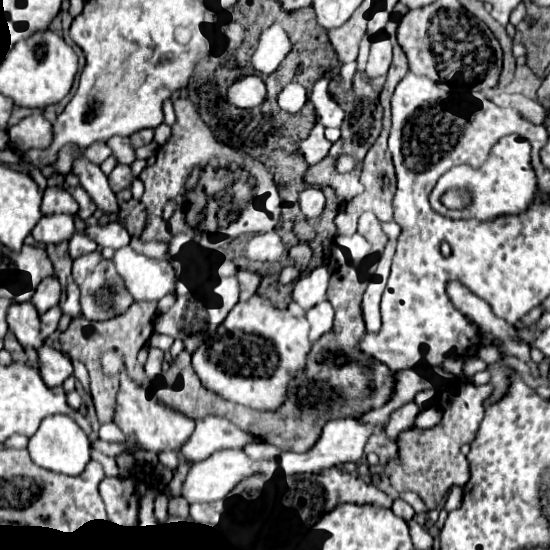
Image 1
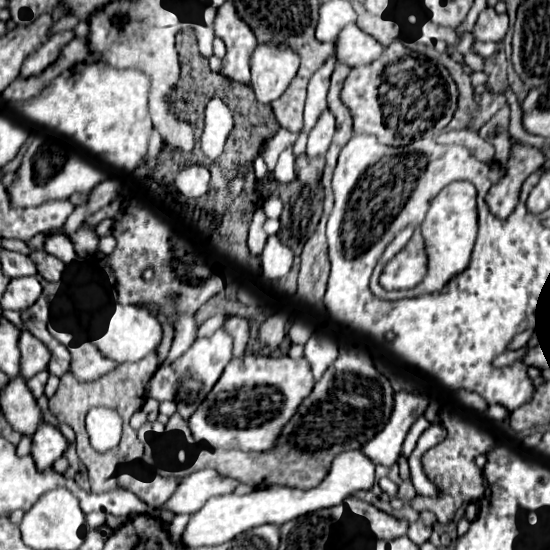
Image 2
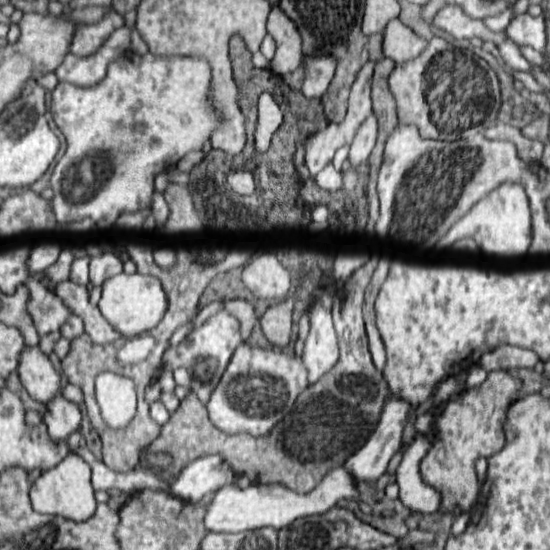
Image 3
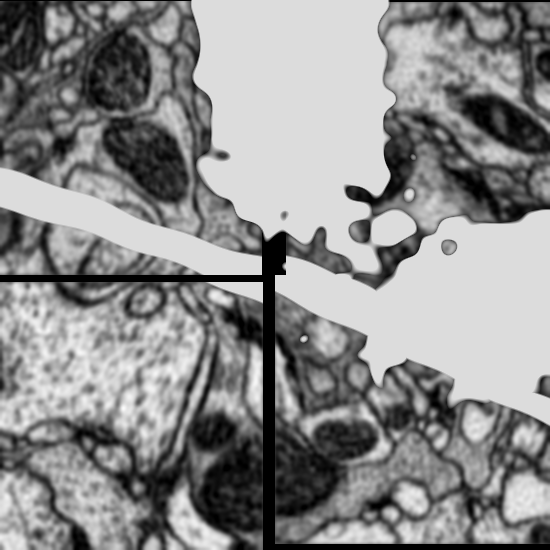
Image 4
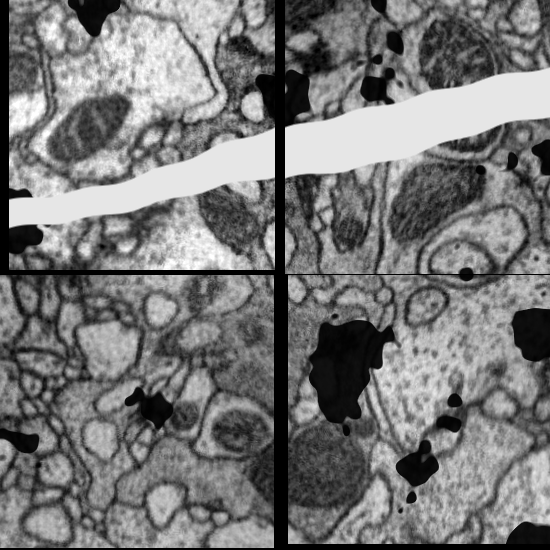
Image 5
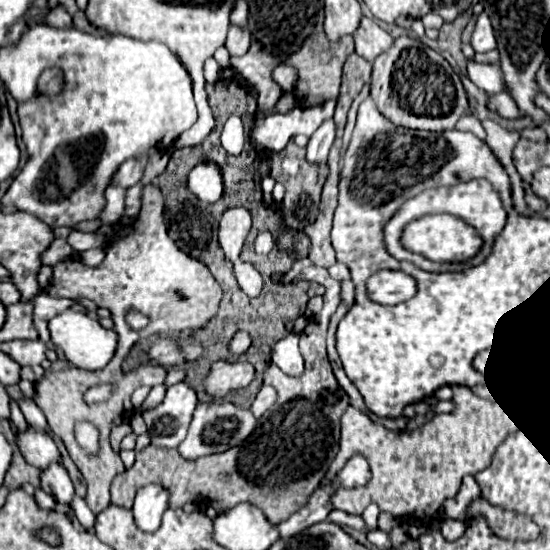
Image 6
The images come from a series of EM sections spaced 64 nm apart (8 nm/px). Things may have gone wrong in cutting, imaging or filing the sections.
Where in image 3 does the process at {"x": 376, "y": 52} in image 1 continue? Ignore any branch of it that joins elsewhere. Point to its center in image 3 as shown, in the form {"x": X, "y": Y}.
{"x": 363, "y": 146}

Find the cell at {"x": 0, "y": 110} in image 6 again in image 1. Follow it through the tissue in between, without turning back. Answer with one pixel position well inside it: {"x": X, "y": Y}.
{"x": 40, "y": 71}

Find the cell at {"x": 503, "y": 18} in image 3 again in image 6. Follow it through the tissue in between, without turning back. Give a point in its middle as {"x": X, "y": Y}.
{"x": 431, "y": 20}

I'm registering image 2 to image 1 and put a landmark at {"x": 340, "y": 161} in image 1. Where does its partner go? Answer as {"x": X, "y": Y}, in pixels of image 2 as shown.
{"x": 274, "y": 261}

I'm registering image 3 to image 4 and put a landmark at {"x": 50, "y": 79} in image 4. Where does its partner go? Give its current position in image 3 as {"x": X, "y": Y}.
{"x": 542, "y": 94}

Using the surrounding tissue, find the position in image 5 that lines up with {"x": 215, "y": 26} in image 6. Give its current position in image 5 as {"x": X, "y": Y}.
{"x": 230, "y": 3}

